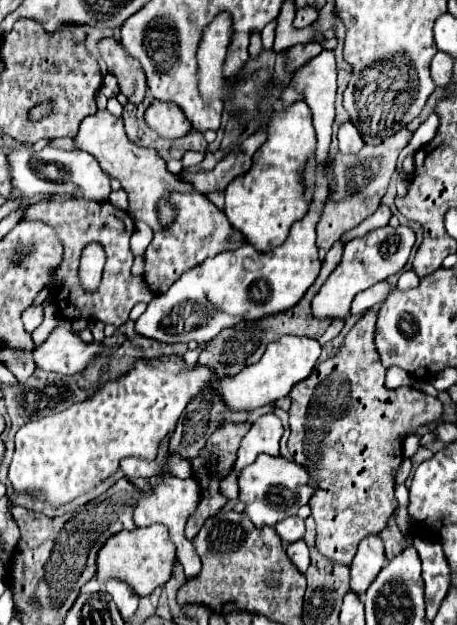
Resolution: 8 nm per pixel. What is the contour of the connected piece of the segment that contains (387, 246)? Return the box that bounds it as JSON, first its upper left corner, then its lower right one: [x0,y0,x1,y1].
[313,226,415,322]

